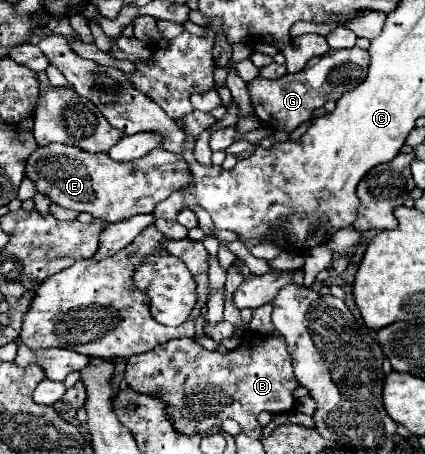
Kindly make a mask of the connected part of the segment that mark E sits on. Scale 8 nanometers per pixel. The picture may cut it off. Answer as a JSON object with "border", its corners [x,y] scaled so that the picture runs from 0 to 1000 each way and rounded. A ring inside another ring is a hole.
{"border":[[[139,315],[87,324],[64,350],[59,385],[78,394],[87,421],[111,430],[125,447],[172,465],[205,465],[219,478],[233,478],[252,491],[275,491],[318,478],[327,469],[360,469],[369,447],[388,443],[407,421],[431,416],[449,394],[440,355],[421,350],[421,341],[402,341],[402,335],[384,326],[365,326],[334,348],[299,359],[271,359],[252,346],[252,337],[205,337],[205,333],[186,333],[181,324],[158,324]]]}

